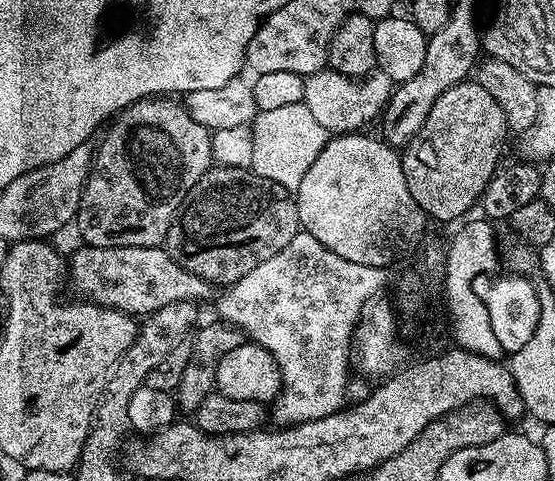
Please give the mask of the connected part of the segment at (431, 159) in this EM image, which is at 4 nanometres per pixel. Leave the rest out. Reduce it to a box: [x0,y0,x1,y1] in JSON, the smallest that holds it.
[401,81,508,223]

